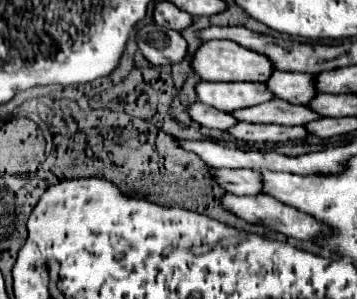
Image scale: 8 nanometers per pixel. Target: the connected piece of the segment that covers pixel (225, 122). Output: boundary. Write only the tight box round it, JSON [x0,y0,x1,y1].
[189,102,239,130]

